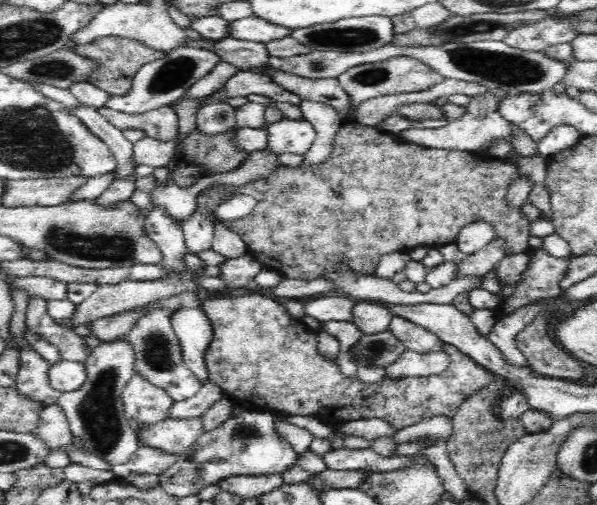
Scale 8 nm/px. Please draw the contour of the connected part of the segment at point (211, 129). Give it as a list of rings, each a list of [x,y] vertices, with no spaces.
[[[214,103],[203,106],[196,114],[196,129],[208,135],[221,135],[236,125],[236,109],[224,103]]]

